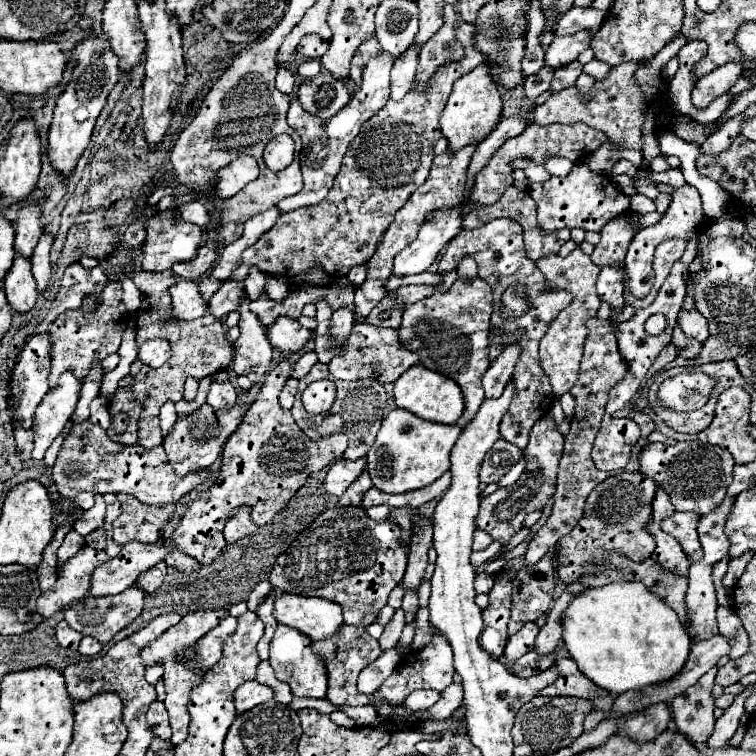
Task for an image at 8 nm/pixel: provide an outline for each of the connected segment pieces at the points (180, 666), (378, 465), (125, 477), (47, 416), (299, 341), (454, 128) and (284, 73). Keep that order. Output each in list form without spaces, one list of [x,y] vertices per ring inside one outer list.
[[[205,610],[205,612],[191,612],[191,614],[185,614],[181,618],[179,624],[171,626],[167,632],[163,632],[157,640],[153,640],[149,646],[145,646],[141,650],[141,660],[145,666],[149,664],[163,664],[165,672],[163,672],[163,682],[165,682],[165,690],[167,690],[167,698],[165,698],[165,708],[171,716],[171,730],[173,730],[173,736],[171,736],[171,744],[177,746],[181,744],[183,740],[187,740],[187,734],[189,734],[189,712],[187,712],[187,704],[189,704],[189,694],[191,690],[203,680],[205,672],[201,668],[195,668],[191,670],[187,666],[187,660],[185,660],[185,652],[189,648],[193,648],[201,638],[203,634],[207,634],[211,628],[215,628],[215,624],[219,624],[219,620],[227,618],[229,616],[229,610]]]
[[[393,408],[367,452],[367,472],[373,480],[373,486],[387,494],[403,494],[409,490],[419,490],[435,482],[449,470],[449,454],[461,436],[461,428],[457,424],[437,424],[427,422],[413,412],[405,412],[403,408]]]
[[[69,420],[69,432],[63,438],[51,474],[63,498],[73,500],[79,491],[97,492],[102,495],[131,494],[147,506],[165,506],[179,502],[187,492],[203,484],[209,486],[211,482],[215,482],[215,474],[211,474],[209,468],[199,468],[187,476],[175,474],[161,446],[147,452],[139,444],[133,444],[133,446],[123,446],[123,452],[107,452],[107,438],[109,438],[107,432],[101,426],[93,424],[91,420],[83,420],[83,422]]]
[[[71,370],[59,376],[55,388],[49,388],[45,398],[37,406],[33,420],[35,426],[33,460],[43,460],[45,450],[61,434],[67,420],[75,412],[79,392],[81,392],[81,380]]]
[[[279,316],[271,326],[267,326],[267,340],[285,354],[301,350],[309,338],[311,332],[303,328],[297,320],[287,316]]]
[[[479,64],[475,70],[455,80],[447,106],[441,114],[441,132],[449,140],[449,148],[463,148],[463,144],[481,142],[499,122],[501,104],[503,100],[495,80],[491,78],[489,64]]]
[[[279,68],[277,70],[277,88],[283,92],[283,94],[291,94],[293,92],[293,84],[295,84],[295,78],[293,78],[293,74],[289,72],[289,70],[285,70],[285,68]]]

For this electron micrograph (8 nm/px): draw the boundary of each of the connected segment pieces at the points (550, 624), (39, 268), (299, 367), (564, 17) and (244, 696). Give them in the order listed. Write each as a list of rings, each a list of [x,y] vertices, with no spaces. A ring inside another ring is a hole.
[[[565,590],[565,592],[557,598],[557,602],[553,604],[553,608],[551,608],[545,624],[541,626],[537,640],[535,640],[535,648],[537,648],[539,652],[543,652],[543,654],[553,652],[553,648],[555,648],[557,642],[561,640],[561,634],[563,634],[561,614],[563,614],[563,608],[567,608],[571,600],[573,600],[573,594],[571,594],[569,590]]]
[[[43,232],[39,238],[39,244],[31,256],[33,264],[33,276],[37,280],[37,292],[43,292],[49,284],[49,274],[51,274],[51,262],[49,262],[49,250],[53,244],[53,236]]]
[[[305,352],[297,362],[295,362],[295,366],[293,366],[293,378],[303,378],[309,370],[311,370],[311,366],[317,362],[317,354],[315,352]]]
[[[573,6],[571,10],[567,10],[565,14],[561,14],[557,18],[555,24],[555,34],[571,34],[575,30],[583,30],[583,28],[599,28],[605,20],[605,12],[597,10],[597,8],[581,8],[581,6]]]
[[[247,680],[235,690],[235,708],[237,714],[245,712],[247,708],[253,708],[257,704],[263,704],[273,698],[273,690],[265,684],[259,684],[257,680]]]

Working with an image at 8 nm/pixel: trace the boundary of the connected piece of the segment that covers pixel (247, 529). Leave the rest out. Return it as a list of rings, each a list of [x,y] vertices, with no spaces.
[[[239,506],[239,508],[235,508],[235,514],[225,524],[225,540],[235,542],[243,536],[253,534],[255,530],[257,530],[257,524],[251,520],[251,508]]]

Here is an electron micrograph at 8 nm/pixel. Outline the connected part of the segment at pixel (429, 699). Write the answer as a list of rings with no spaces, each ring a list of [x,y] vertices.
[[[415,690],[403,700],[401,706],[407,710],[427,710],[439,700],[439,696],[441,694],[435,690]]]

